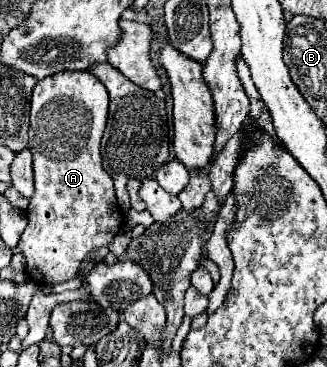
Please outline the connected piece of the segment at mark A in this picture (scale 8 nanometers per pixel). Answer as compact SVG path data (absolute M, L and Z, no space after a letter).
M54 73L36 83L30 111L30 153L34 167L34 195L26 217L28 227L20 237L20 251L26 257L26 275L38 285L64 283L76 275L84 255L92 249L108 247L124 227L124 217L116 217L118 205L112 177L102 167L100 139L108 119L108 91L92 73Z

